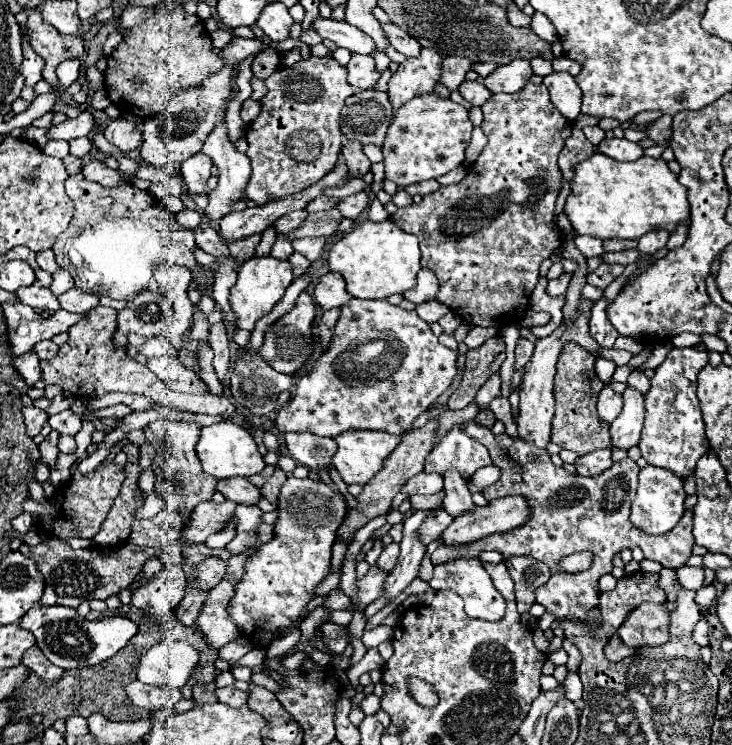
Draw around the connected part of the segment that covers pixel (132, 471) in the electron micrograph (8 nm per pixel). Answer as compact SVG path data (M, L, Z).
M126 444L123 451L127 455L126 480L120 488L120 494L116 496L110 514L106 516L102 530L94 536L94 542L98 546L112 546L118 542L124 542L130 536L130 524L134 522L132 514L138 506L142 506L142 500L136 498L138 494L138 476L140 476L140 466L138 466L138 446L136 444Z

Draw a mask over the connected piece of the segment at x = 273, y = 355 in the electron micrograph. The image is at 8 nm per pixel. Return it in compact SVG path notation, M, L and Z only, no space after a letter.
M302 292L298 296L296 304L292 306L292 310L288 310L288 314L284 314L284 318L280 318L280 322L276 322L276 326L272 326L272 330L268 330L258 354L278 372L284 372L284 374L298 372L298 368L312 354L312 318L314 318L314 314L316 314L316 306L314 306L312 296L308 292Z

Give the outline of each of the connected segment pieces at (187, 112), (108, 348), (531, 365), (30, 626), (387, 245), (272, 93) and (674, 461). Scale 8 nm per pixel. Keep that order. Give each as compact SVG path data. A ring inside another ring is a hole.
M224 66L218 74L212 74L204 86L192 88L186 92L180 92L170 104L168 110L152 116L144 124L142 132L142 146L140 146L140 158L144 164L162 168L172 162L184 162L192 154L200 152L204 146L206 136L212 132L212 128L224 120L226 114L226 102L232 96L232 82L234 82L234 70Z
M96 306L90 310L80 322L70 326L70 338L66 344L58 348L58 354L50 360L42 360L42 378L34 384L36 388L44 388L48 384L56 384L66 392L72 392L78 400L88 400L94 396L104 396L108 392L130 392L146 396L154 402L188 402L190 396L180 396L156 376L144 364L132 360L124 350L122 354L112 354L112 334L116 334L116 310Z
M580 300L578 304L578 316L576 318L562 318L560 326L545 338L538 339L535 343L534 354L526 365L526 374L522 380L520 388L520 416L516 420L518 426L518 436L530 444L536 444L538 448L546 448L550 442L550 426L554 418L554 377L556 374L556 360L564 348L566 342L576 342L586 350L598 350L600 358L614 360L616 366L624 366L630 362L632 352L623 349L600 348L596 340L588 334L588 318L590 318L590 308L594 306L592 300Z
M40 604L32 606L32 610L28 610L28 614L24 614L24 618L20 618L20 626L24 630L30 630L36 638L36 644L44 652L44 656L64 670L94 666L94 664L108 660L124 644L128 644L130 638L138 632L136 624L122 616L90 622L90 620L78 616L76 610L70 610L66 606L46 606L44 608ZM58 644L64 644L64 646L58 646Z
M364 220L334 242L328 252L328 270L344 278L346 290L354 298L382 300L390 294L402 294L416 286L416 274L420 270L418 238L400 230L392 220Z
M312 54L294 66L276 70L264 84L268 94L260 100L260 114L246 128L246 156L252 162L252 176L244 198L260 206L306 190L334 168L342 150L340 110L344 108L344 100L356 92L346 80L344 66L332 56L318 58Z
M672 348L666 360L656 368L652 386L644 396L646 416L642 438L638 442L640 454L650 466L672 470L682 480L686 480L694 472L698 458L710 448L704 434L704 422L696 398L696 374L706 364L708 354L704 350Z

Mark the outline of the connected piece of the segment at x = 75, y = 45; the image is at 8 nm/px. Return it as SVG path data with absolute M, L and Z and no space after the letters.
M30 12L26 26L32 50L44 58L42 78L56 88L58 86L56 66L66 58L80 58L84 54L84 38L82 36L64 38L54 26L42 20L40 12Z

